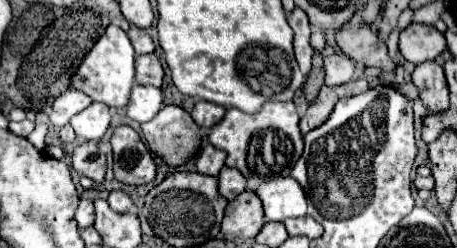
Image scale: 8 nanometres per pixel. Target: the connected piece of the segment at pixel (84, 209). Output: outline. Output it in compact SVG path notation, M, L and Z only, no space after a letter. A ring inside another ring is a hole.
M88 198L80 200L80 206L76 210L76 222L78 222L80 228L94 224L94 204L92 204L92 200L88 200Z

